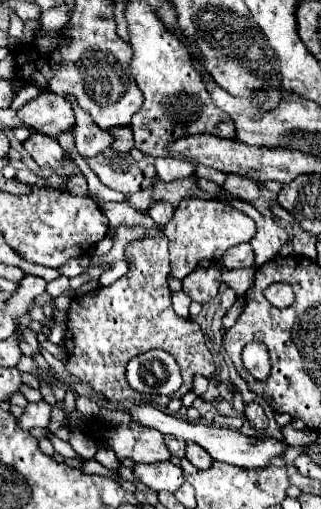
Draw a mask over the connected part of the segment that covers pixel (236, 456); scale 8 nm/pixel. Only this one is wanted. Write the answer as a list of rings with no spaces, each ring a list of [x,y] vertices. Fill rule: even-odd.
[[[132,406],[130,408],[132,418],[142,424],[142,426],[150,426],[160,430],[162,434],[172,434],[184,442],[196,442],[198,446],[202,446],[216,462],[226,462],[232,466],[240,466],[246,470],[262,470],[268,466],[268,462],[276,456],[282,456],[290,446],[278,438],[272,436],[246,436],[238,430],[228,430],[228,428],[220,428],[220,426],[208,426],[208,424],[200,424],[200,422],[188,422],[188,420],[180,420],[174,416],[168,416],[164,412],[160,412],[154,406]]]

